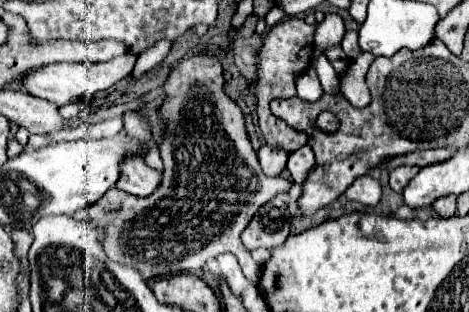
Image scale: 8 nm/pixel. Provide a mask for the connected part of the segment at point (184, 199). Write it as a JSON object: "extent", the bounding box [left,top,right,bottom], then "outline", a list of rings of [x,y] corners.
{"extent":[94,56,292,288],"outline":[[[190,56],[174,62],[170,66],[170,74],[164,82],[164,92],[168,100],[164,102],[160,114],[168,124],[168,132],[160,144],[160,156],[164,162],[162,184],[152,196],[136,198],[118,188],[110,188],[94,206],[96,212],[104,212],[106,216],[94,218],[104,230],[104,252],[110,260],[118,264],[132,264],[140,270],[144,280],[158,278],[158,276],[172,276],[188,270],[198,270],[206,264],[208,258],[216,258],[218,254],[232,252],[244,276],[260,288],[260,264],[254,262],[250,252],[244,248],[240,234],[244,226],[252,220],[252,214],[272,200],[276,194],[286,192],[292,182],[284,180],[282,176],[266,176],[260,170],[260,162],[256,160],[256,152],[250,146],[242,110],[224,94],[222,90],[222,64],[214,56]]]}

